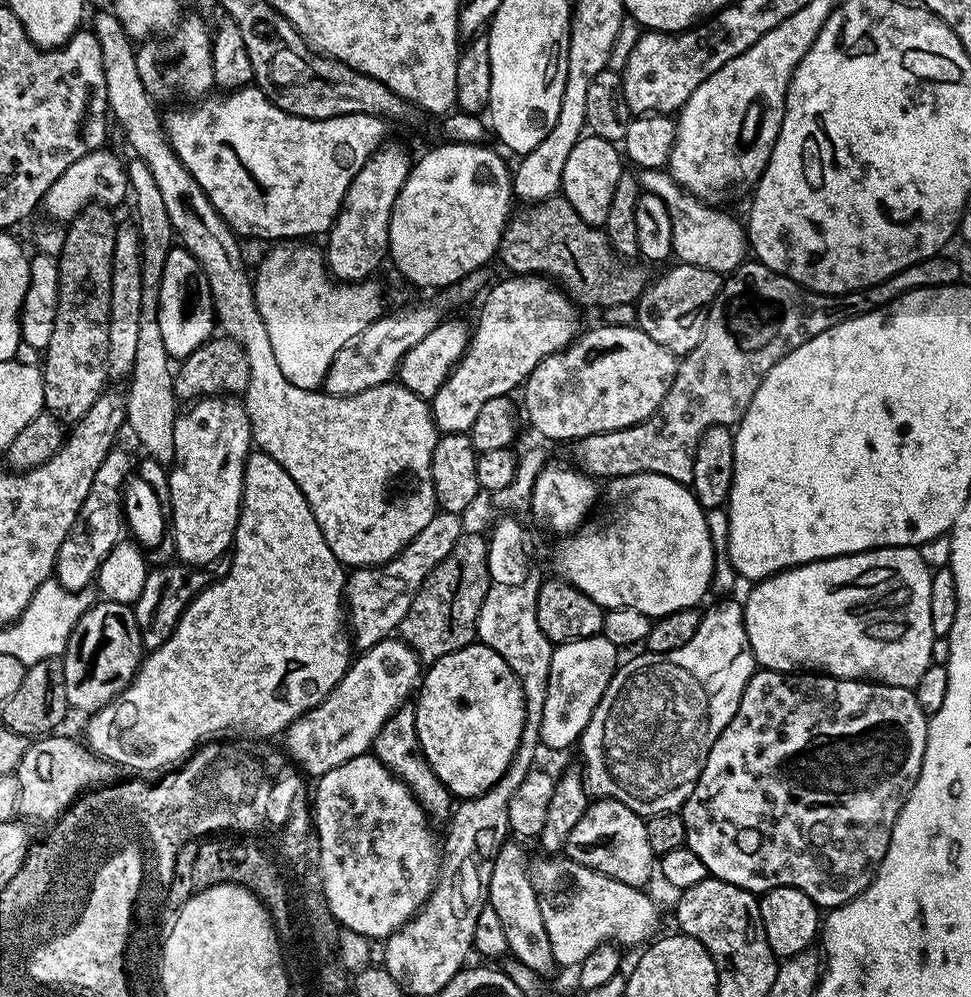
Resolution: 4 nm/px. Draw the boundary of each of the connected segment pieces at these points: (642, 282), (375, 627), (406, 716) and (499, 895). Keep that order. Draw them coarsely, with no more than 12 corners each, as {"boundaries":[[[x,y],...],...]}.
{"boundaries":[[[557,194],[509,219],[498,260],[585,309],[650,276]],[[436,511],[398,555],[344,586],[363,650],[399,629],[466,525]],[[401,706],[371,751],[433,821],[454,797],[418,740],[416,709]],[[503,844],[490,865],[486,900],[509,953],[547,974],[546,912],[523,850]]]}

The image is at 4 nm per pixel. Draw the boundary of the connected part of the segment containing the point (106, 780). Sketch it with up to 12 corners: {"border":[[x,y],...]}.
{"border":[[60,734],[33,741],[14,775],[20,811],[51,823],[117,765]]}

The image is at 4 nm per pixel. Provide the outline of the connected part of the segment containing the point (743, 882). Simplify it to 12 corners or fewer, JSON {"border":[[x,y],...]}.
{"border":[[753,672],[682,815],[709,877],[872,885],[911,688]]}

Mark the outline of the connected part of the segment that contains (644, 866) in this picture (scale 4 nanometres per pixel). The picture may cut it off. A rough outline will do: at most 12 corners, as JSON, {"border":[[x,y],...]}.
{"border":[[589,803],[566,856],[638,889],[654,876],[646,820]]}

